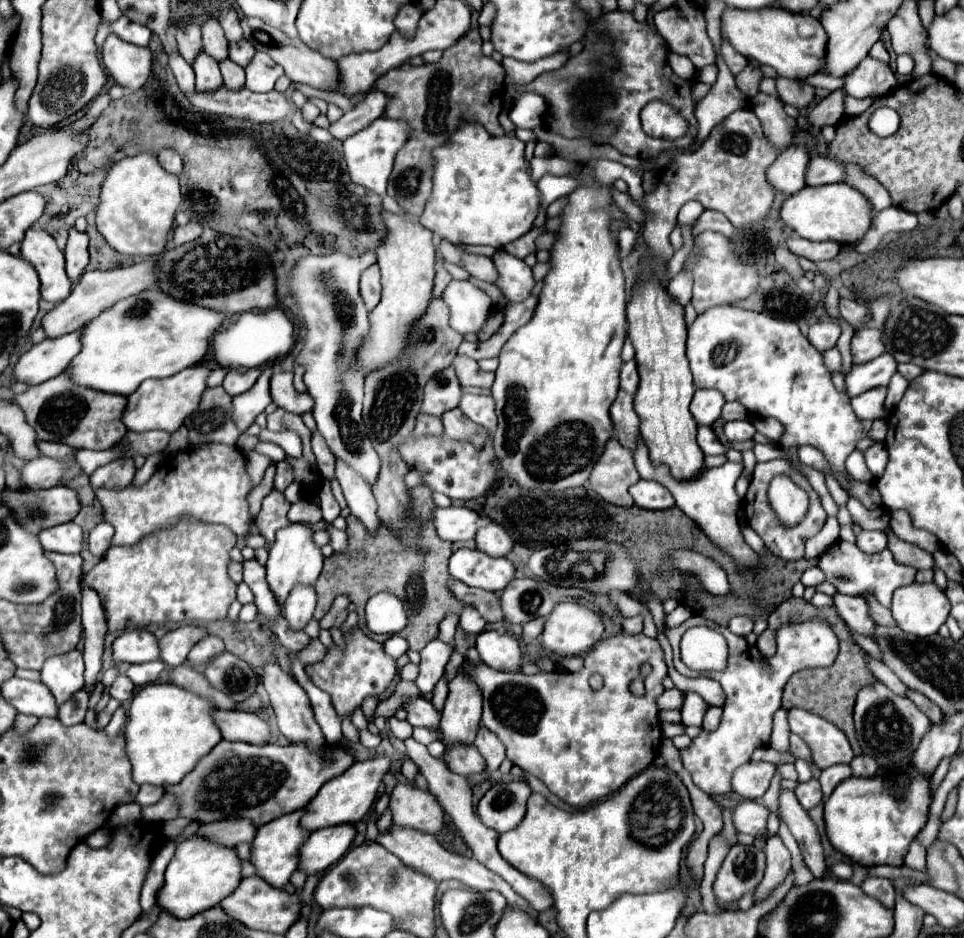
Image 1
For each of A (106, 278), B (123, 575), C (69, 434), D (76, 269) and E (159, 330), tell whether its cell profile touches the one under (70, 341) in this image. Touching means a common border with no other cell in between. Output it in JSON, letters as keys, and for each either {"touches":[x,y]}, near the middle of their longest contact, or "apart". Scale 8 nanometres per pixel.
{"A":{"touches":[62,335]},"B":"apart","C":{"touches":[48,379]},"D":"apart","E":{"touches":[77,352]}}

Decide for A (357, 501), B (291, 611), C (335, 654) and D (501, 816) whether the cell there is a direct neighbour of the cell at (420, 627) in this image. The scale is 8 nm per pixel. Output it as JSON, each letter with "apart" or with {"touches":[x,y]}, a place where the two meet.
{"A":{"touches":[365,525]},"B":{"touches":[316,600]},"C":{"touches":[370,637]},"D":"apart"}

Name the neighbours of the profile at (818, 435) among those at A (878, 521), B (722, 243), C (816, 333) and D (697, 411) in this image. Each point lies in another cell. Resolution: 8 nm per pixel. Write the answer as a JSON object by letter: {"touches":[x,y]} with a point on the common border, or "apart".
{"A":{"touches":[864,505]},"B":{"touches":[713,306]},"C":{"touches":[812,344]},"D":{"touches":[714,390]}}

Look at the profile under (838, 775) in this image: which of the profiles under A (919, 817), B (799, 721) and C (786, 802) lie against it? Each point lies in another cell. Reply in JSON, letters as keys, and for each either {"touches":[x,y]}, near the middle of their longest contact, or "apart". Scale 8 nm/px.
{"A":{"touches":[837,786]},"B":{"touches":[835,764]},"C":"apart"}

